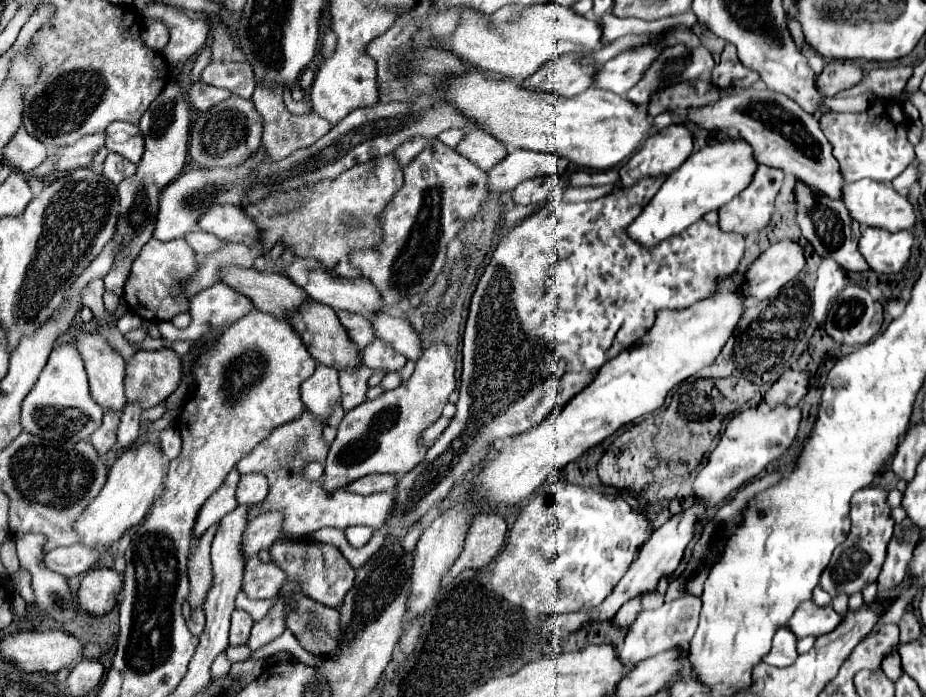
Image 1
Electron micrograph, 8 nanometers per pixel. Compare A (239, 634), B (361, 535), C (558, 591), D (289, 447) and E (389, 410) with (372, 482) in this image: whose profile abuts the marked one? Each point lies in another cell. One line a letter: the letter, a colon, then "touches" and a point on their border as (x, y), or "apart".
A: apart
B: apart
C: apart
D: touches (368, 494)
E: touches (368, 474)

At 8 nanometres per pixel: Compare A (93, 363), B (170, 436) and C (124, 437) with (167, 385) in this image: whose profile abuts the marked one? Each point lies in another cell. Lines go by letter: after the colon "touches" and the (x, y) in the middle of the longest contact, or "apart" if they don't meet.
A: touches (124, 384)
B: apart
C: touches (139, 404)

